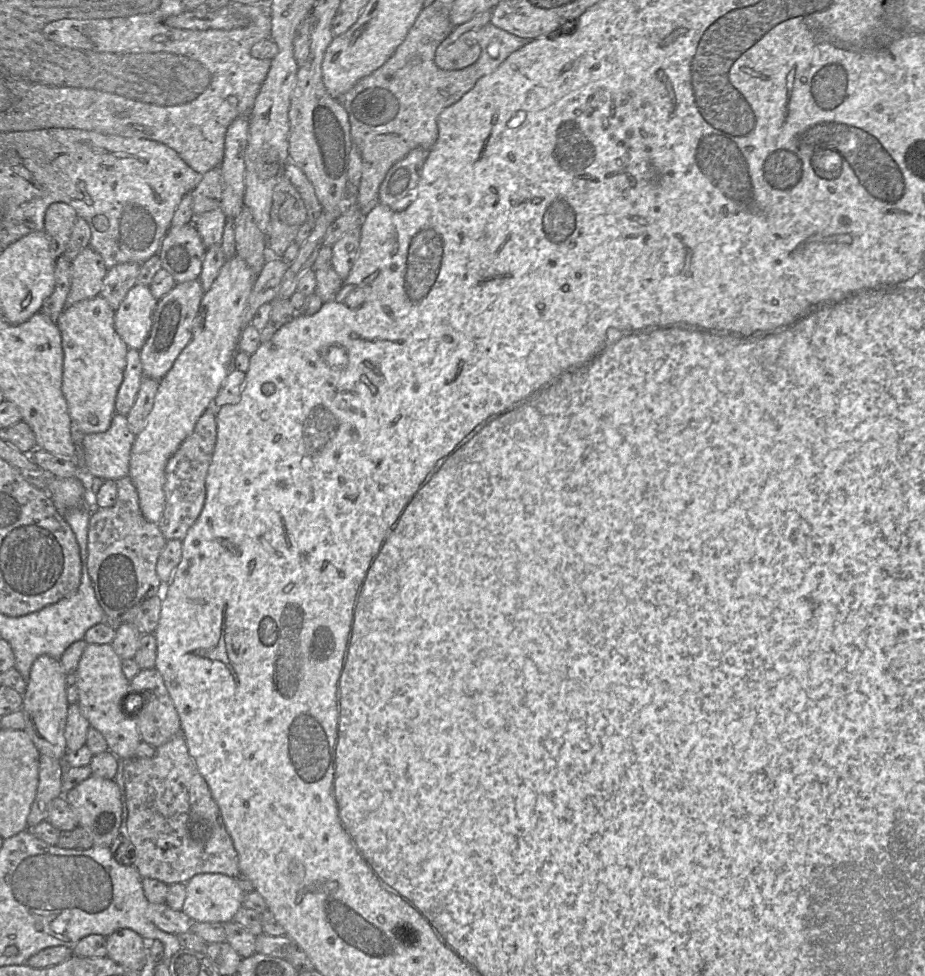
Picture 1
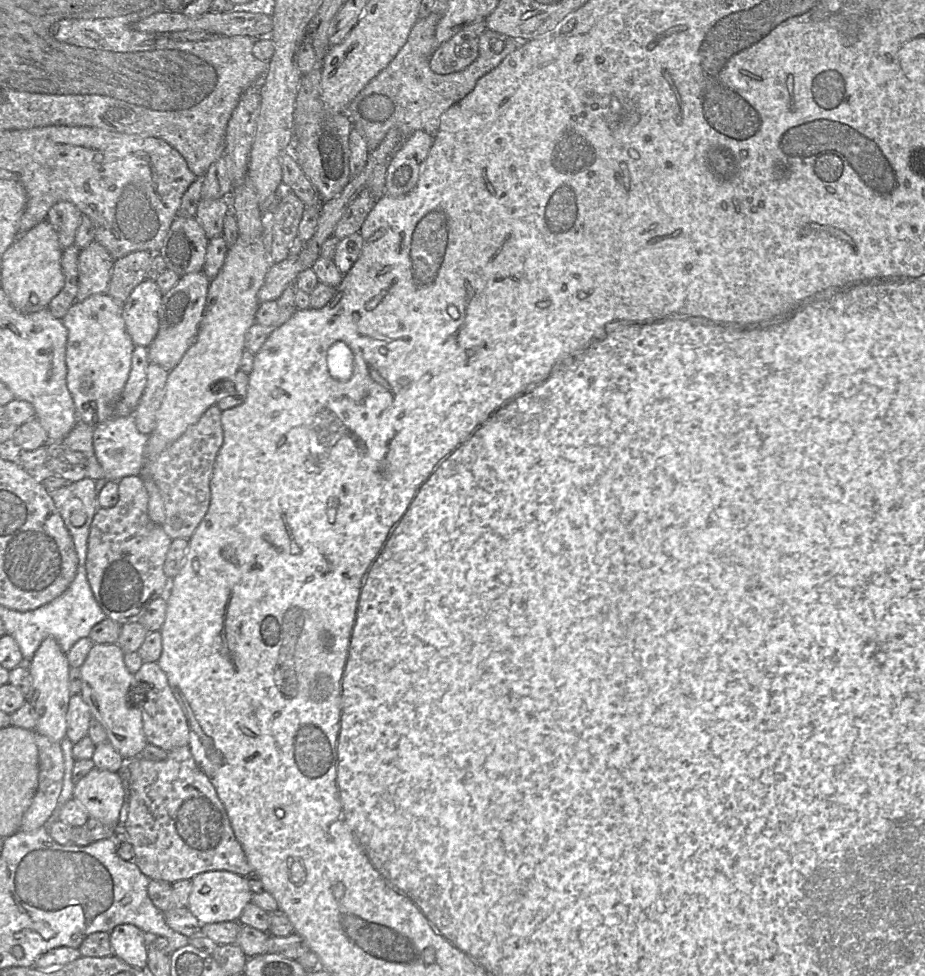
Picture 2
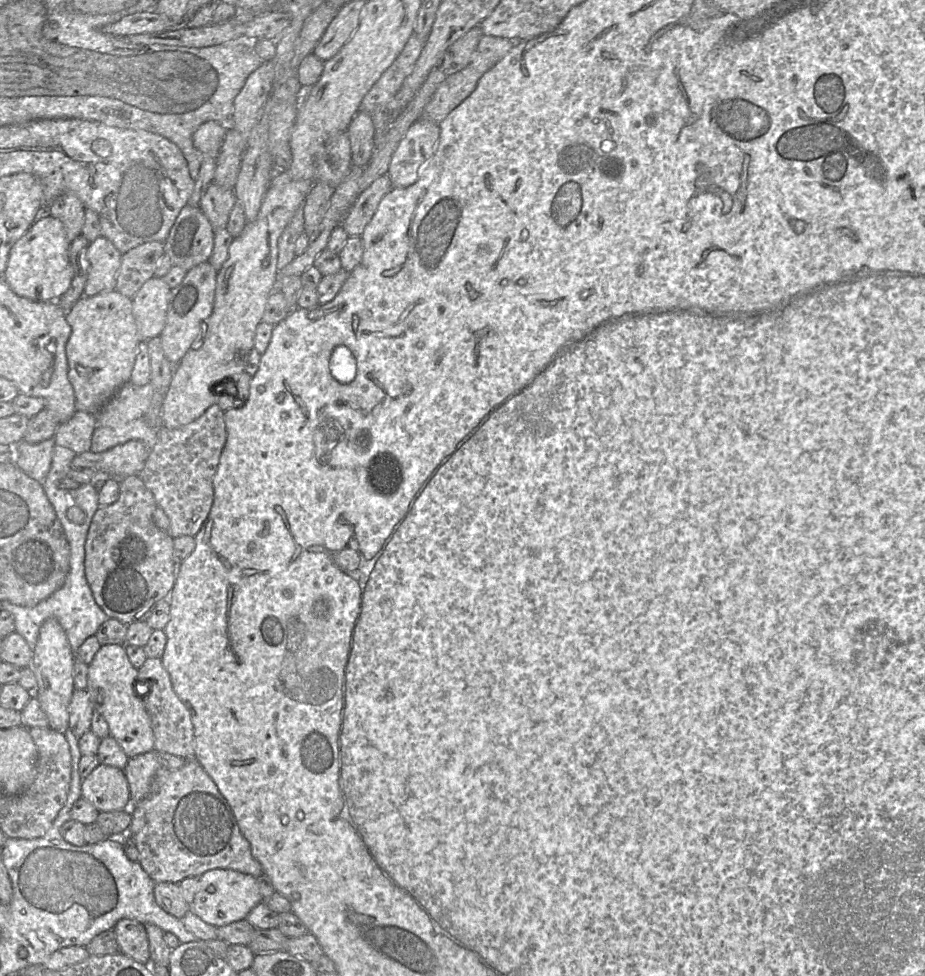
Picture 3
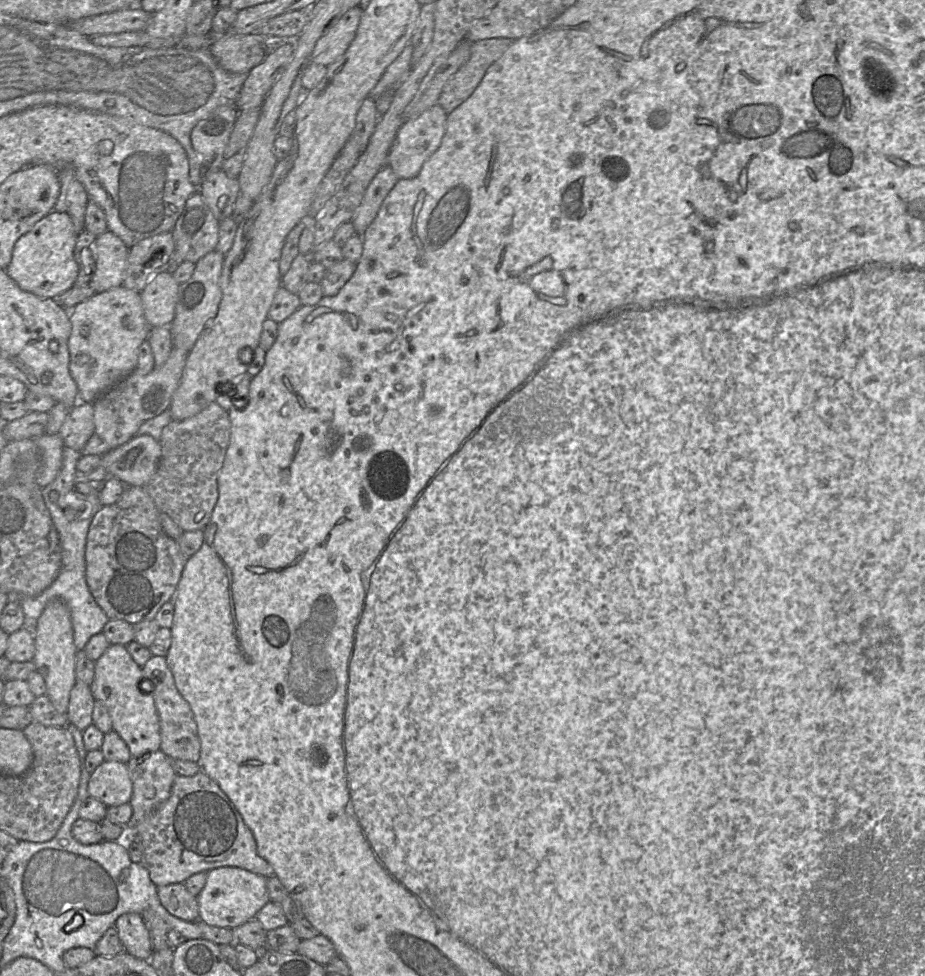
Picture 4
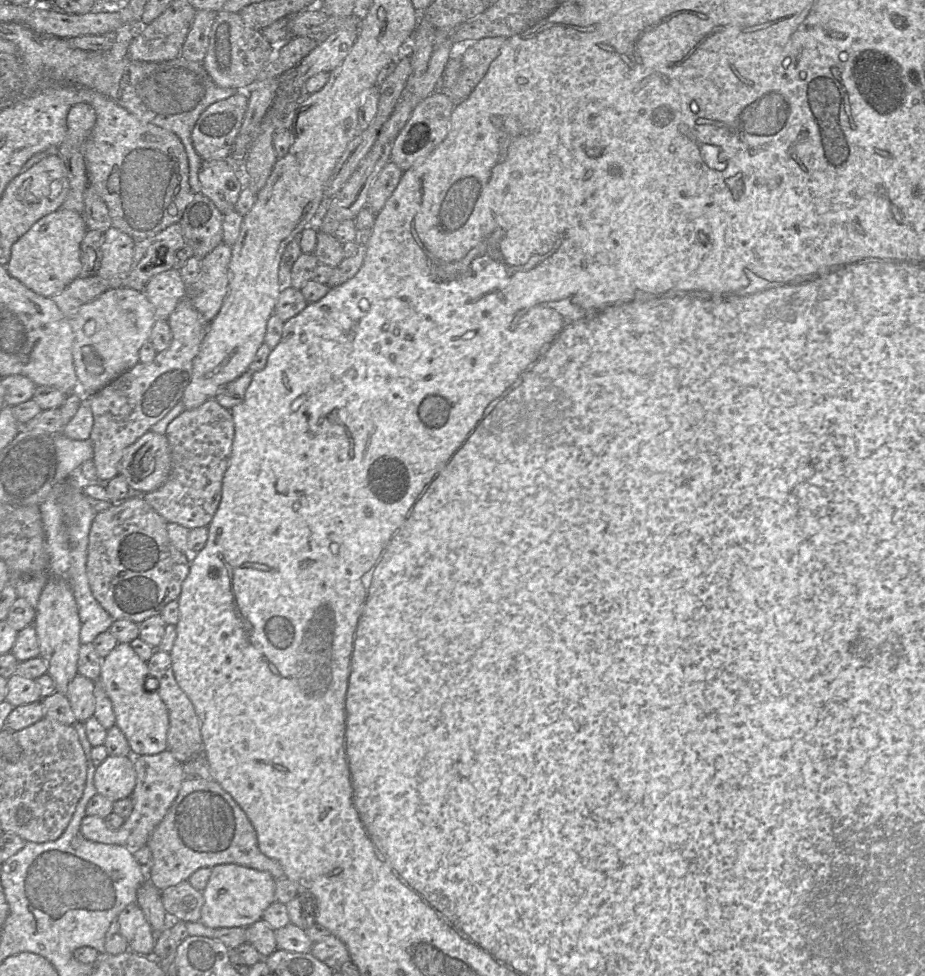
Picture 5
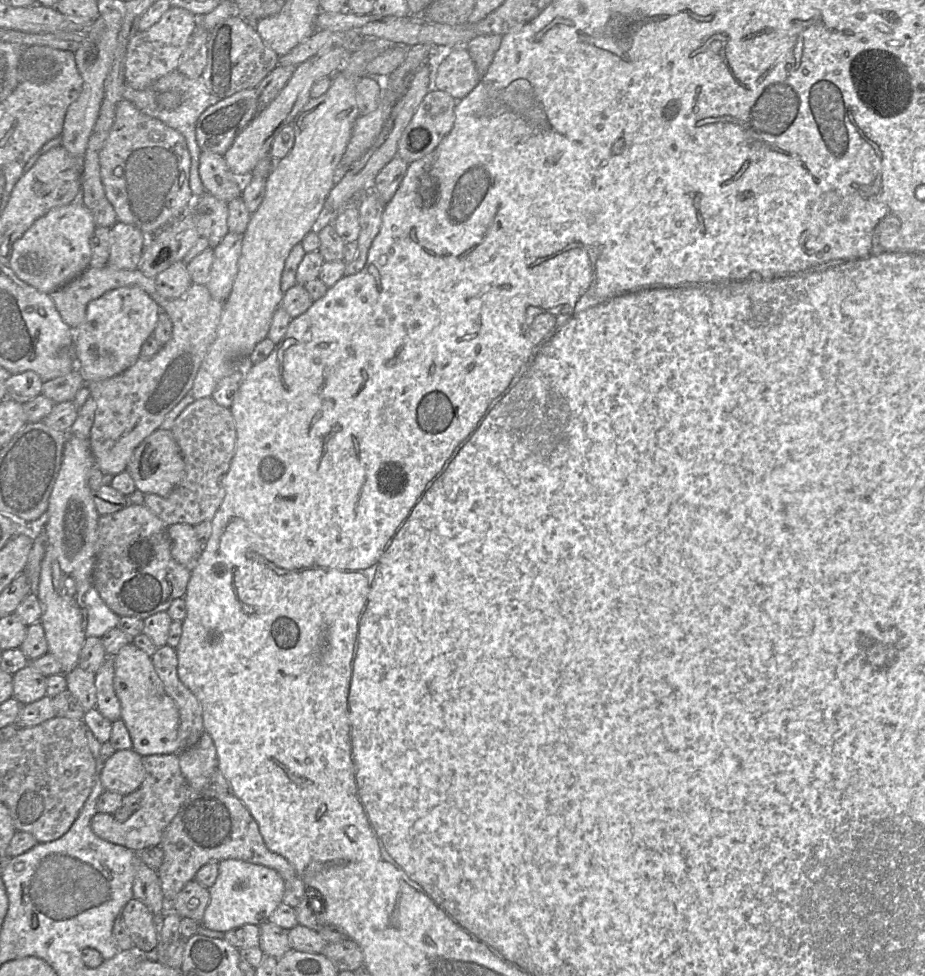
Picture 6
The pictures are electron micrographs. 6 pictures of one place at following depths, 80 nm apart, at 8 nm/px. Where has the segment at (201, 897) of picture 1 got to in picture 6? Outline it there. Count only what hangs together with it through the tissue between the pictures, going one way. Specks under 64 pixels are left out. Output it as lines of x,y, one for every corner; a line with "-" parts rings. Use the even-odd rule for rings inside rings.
223,860
219,862
218,877
209,888
210,902
205,909
201,925
223,933
245,924
260,925
268,921
270,915
282,903
284,891
285,881
276,870
243,860

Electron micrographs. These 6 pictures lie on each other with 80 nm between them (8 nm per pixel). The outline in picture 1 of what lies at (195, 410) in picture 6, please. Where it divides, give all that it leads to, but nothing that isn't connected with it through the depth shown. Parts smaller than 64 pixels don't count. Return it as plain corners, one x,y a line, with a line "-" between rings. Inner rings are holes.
216,408
207,409
195,425
194,431
168,460
165,469
164,510
157,523
168,540
183,541
189,528
199,517
206,500
206,479
217,440

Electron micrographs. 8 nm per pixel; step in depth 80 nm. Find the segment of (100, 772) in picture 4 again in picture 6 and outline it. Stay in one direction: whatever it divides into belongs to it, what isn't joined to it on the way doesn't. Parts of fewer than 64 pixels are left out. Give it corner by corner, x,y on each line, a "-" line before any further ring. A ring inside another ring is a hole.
119,750
109,757
101,772
101,783
107,791
126,796
137,790
145,777
142,756
135,750

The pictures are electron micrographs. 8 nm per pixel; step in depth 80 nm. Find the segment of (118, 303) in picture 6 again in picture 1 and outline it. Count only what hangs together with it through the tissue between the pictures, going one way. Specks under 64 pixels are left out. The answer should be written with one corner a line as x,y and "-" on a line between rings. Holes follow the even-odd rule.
100,295
85,299
66,307
58,317
57,326
61,333
63,349
62,392
77,433
101,433
109,429
116,413
115,402
126,367
128,346
118,335
114,324
115,311

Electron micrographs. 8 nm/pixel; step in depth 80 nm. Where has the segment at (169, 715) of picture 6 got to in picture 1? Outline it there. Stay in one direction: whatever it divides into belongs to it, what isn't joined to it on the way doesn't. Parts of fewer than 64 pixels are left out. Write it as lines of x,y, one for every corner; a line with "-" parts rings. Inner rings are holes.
87,644
77,670
78,704
90,726
98,730
106,739
108,750
120,760
137,758
135,751
142,741
138,725
137,712
141,709
141,700
131,697
129,706
136,715
128,715
124,710
124,701
130,695
130,681
122,671
122,660
115,653
111,644

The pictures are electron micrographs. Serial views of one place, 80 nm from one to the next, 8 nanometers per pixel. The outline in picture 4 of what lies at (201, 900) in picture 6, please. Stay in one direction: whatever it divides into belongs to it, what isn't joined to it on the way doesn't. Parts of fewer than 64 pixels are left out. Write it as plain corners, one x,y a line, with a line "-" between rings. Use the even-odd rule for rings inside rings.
183,883
157,887
157,895
162,906
171,915
187,922
199,919
197,897
192,895

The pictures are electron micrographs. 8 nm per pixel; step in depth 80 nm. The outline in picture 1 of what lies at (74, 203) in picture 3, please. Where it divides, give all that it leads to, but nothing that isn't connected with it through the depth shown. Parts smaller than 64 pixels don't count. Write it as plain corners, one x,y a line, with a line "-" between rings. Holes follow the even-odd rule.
65,203
50,205
45,213
44,231
50,242
50,253
57,260
66,250
74,224
76,211

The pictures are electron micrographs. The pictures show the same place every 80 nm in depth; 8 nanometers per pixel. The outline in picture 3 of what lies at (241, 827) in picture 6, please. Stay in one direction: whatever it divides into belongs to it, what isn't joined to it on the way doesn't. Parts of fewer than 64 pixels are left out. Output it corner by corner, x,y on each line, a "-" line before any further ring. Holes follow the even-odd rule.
185,758
184,765
176,770
161,767
151,784
151,793
138,804
131,804
132,820
128,828
139,851
143,870
154,883
180,883
189,877
200,877
208,870
231,869
258,877
263,873
261,864
253,857
248,840
241,833
234,812
217,785
196,758

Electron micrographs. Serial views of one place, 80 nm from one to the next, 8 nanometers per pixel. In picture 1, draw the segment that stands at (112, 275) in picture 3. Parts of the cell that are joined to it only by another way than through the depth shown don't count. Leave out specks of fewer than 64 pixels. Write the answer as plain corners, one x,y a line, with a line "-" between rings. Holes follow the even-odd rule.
87,246
71,263
71,286
66,307
100,294
108,271
103,258

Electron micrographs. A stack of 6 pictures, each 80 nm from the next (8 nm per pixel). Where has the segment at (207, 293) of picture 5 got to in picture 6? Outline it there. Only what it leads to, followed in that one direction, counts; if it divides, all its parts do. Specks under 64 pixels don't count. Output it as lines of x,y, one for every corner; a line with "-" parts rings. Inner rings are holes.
228,232
214,249
209,280
205,284
211,296
224,302
238,273
238,260
242,252
243,234

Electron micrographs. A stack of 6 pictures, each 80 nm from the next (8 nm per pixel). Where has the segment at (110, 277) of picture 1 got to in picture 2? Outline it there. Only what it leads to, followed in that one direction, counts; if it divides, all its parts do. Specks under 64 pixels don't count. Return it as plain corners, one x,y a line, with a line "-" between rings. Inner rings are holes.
136,251
115,260
107,293
124,303
135,287
146,279
153,255
149,251

